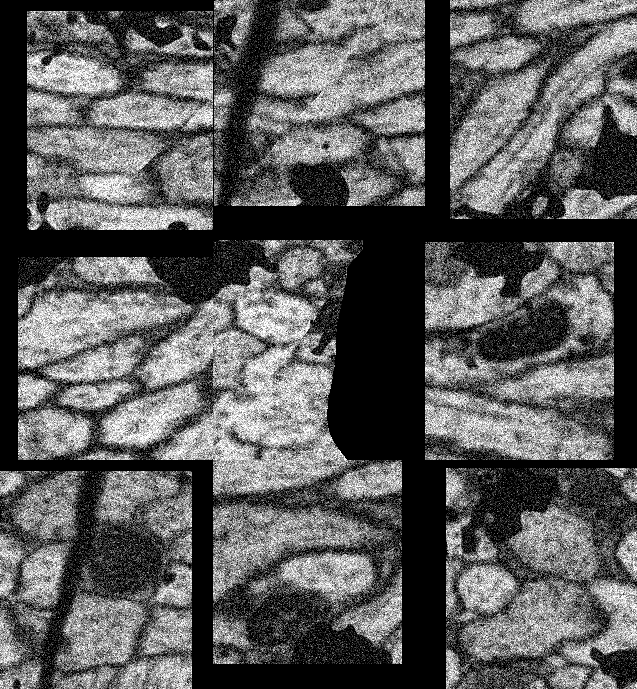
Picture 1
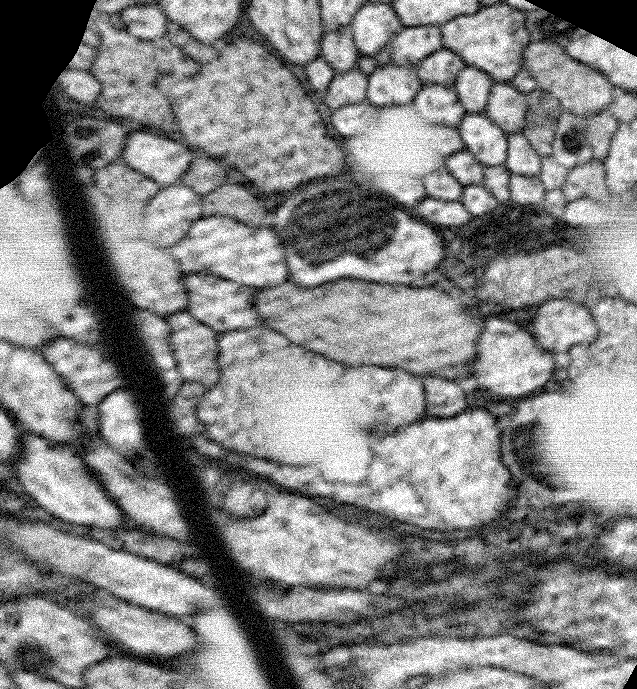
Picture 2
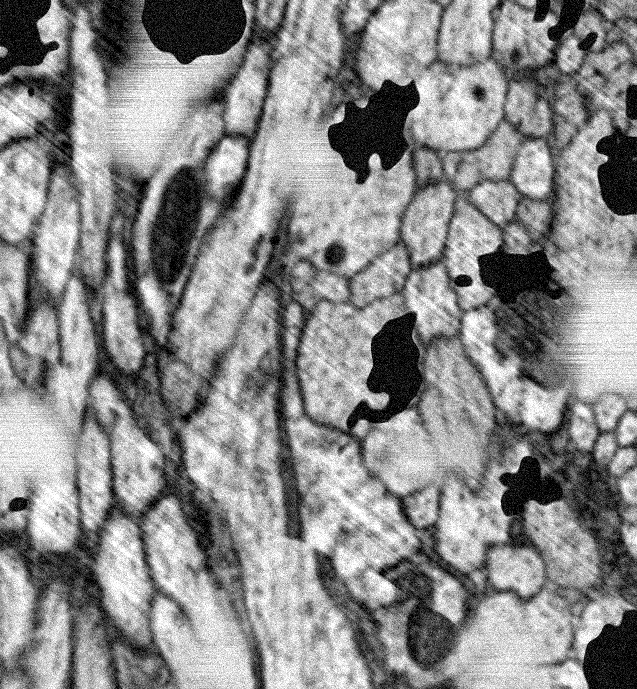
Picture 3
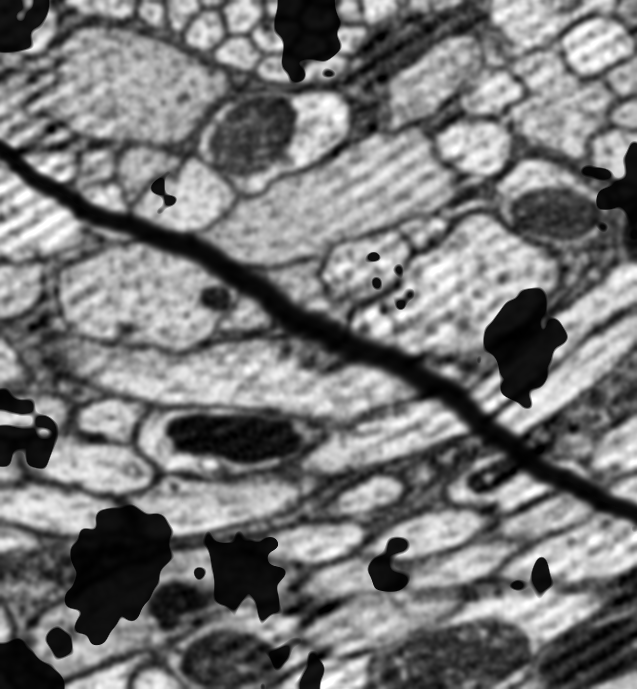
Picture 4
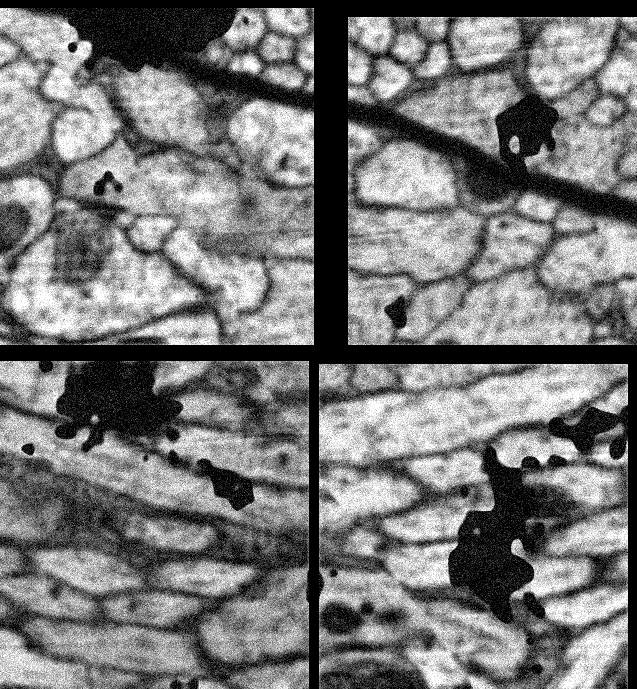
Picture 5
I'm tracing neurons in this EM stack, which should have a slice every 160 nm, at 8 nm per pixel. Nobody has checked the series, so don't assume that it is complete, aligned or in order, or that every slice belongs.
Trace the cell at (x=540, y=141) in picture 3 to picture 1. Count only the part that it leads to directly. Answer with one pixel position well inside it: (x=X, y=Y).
(x=281, y=318)

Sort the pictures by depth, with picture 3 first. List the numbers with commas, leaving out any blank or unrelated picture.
3, 2, 4, 5, 1

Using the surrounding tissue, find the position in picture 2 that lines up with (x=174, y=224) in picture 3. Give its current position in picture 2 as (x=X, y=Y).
(x=141, y=483)

